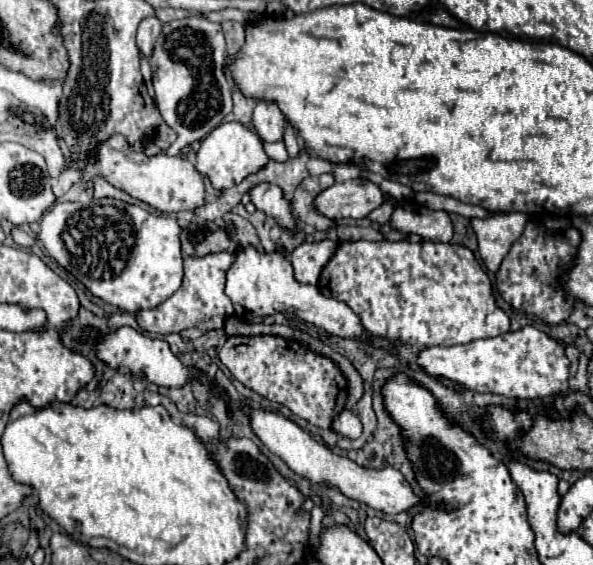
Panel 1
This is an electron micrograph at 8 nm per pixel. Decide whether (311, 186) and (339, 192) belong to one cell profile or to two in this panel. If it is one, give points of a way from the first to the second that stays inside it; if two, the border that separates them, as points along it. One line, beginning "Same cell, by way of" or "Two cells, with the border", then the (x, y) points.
Two cells, with the border (335, 182), (331, 187), (320, 191), (316, 195), (313, 204), (318, 213), (339, 222)

